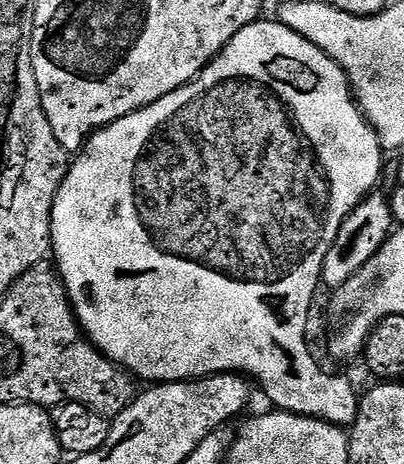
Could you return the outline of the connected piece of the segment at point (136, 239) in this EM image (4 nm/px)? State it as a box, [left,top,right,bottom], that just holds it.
[51,21,382,424]

